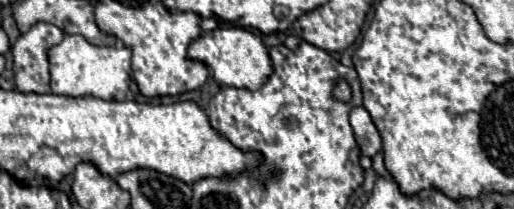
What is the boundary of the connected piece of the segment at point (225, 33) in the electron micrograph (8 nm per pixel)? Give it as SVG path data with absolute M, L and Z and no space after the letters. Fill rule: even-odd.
M217 28L201 34L197 40L189 44L189 58L203 62L211 74L213 80L219 86L233 86L233 88L245 88L245 90L259 90L271 76L273 66L269 60L269 50L261 42L259 36L245 28Z

